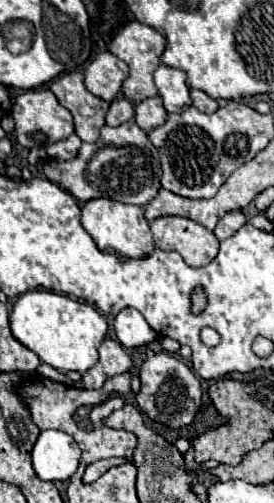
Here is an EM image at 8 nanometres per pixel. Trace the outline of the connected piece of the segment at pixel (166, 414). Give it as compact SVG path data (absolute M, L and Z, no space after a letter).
M149 353L139 371L141 391L137 393L137 403L141 411L147 413L149 419L163 423L171 429L179 429L189 425L195 419L195 413L201 405L201 383L195 373L177 357L167 353Z

